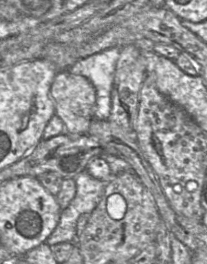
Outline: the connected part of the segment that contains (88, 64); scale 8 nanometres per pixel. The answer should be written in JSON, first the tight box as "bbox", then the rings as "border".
{"bbox":[67,47,122,119],"border":[[[111,47],[79,59],[67,71],[90,80],[96,90],[94,117],[108,119],[111,112],[111,93],[117,61],[122,47]]]}

